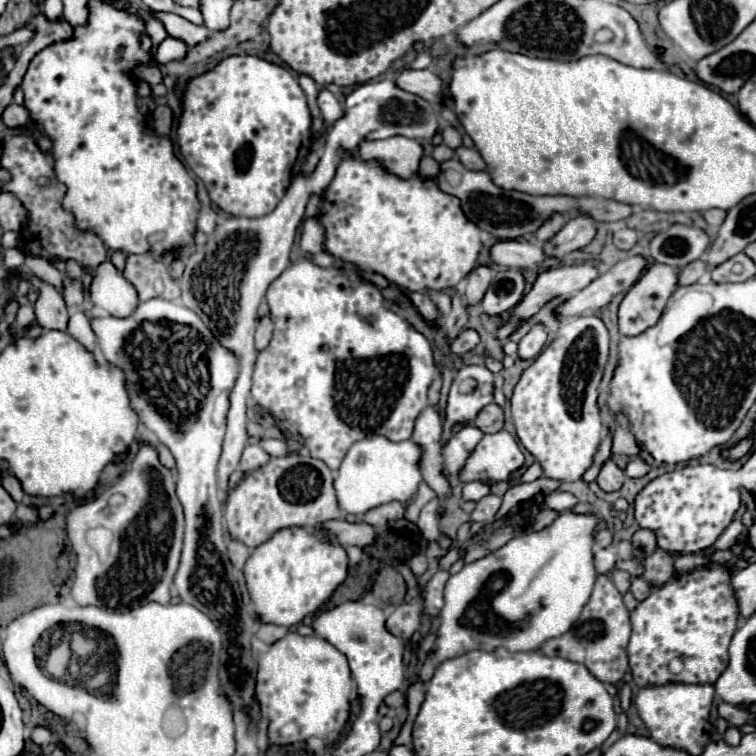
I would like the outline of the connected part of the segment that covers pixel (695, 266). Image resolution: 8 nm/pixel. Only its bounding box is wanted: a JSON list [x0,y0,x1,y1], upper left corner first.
[678,261,706,287]

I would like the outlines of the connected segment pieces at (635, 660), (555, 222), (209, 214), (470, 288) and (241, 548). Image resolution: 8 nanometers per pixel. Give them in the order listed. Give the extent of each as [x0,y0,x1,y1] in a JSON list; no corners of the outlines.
[[628,563,740,687],[536,213,566,243],[198,207,218,235],[466,267,492,305],[228,541,250,569]]

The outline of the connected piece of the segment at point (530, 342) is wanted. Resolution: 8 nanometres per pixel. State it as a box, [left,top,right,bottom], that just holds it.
[518,323,544,359]

